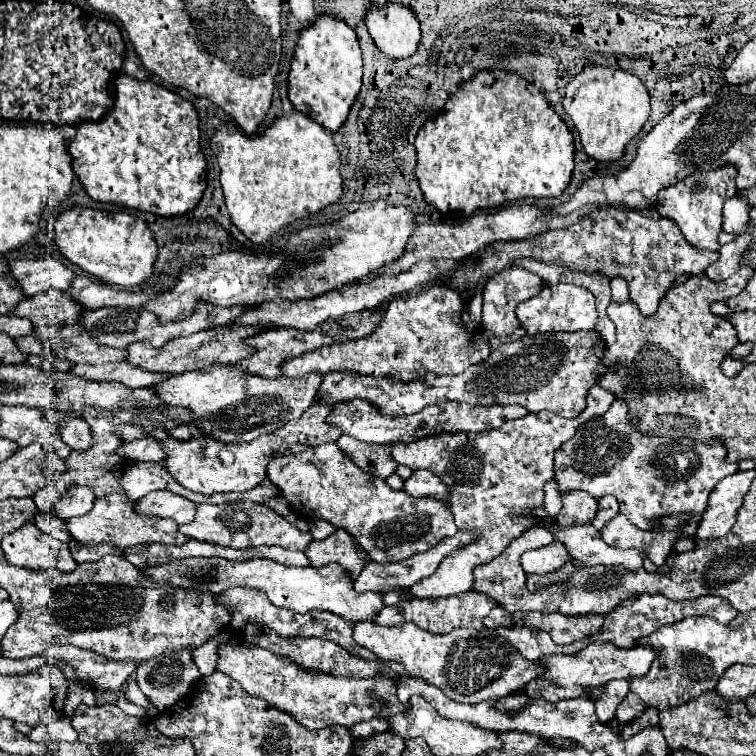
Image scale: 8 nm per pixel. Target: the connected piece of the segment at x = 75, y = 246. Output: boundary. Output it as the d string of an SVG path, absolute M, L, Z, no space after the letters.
M80 206L66 210L54 226L54 242L72 264L104 284L122 288L142 286L154 274L154 262L158 258L154 234L142 218L128 212L102 212Z

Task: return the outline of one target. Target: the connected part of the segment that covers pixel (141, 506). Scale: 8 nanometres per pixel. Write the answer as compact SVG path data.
M156 490L142 500L134 502L134 510L140 516L156 516L156 518L172 518L178 524L188 524L194 520L196 504L186 500L184 496L172 494L168 490Z

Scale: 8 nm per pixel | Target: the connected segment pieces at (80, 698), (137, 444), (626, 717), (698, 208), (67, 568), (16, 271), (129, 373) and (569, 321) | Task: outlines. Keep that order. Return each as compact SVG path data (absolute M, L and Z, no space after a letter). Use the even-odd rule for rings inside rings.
M71 685L68 698L65 700L65 710L68 714L72 714L74 706L78 704L88 704L88 706L96 706L96 696L91 689L87 689L80 685Z
M152 438L134 440L134 442L122 442L116 448L116 454L120 458L132 460L132 462L160 462L164 460L164 452L160 452L160 446Z
M630 692L619 704L614 714L620 724L627 724L639 719L646 708L646 704L636 694Z
M724 166L712 172L696 172L678 184L666 188L658 196L658 204L662 206L662 212L666 218L676 220L678 228L682 230L684 238L698 248L708 248L708 250L720 250L718 244L718 234L722 232L722 206L726 200L730 200L736 194L736 170L732 166Z
M24 524L24 528L4 536L2 550L12 566L26 570L56 568L60 572L72 572L76 568L68 544L48 536L36 524Z
M54 258L46 260L14 260L10 262L8 276L16 280L24 296L34 296L46 292L48 288L66 290L72 276L76 276L68 266L56 262Z
M128 362L98 364L98 366L80 364L80 366L74 366L70 374L92 380L92 382L120 382L124 386L154 386L156 382L162 382L168 378L154 372L144 372L142 368L136 368Z
M556 284L556 286L544 286L540 294L534 298L518 304L516 316L526 330L528 336L544 334L544 332L578 332L578 330L594 330L598 312L594 306L594 296L578 286L572 284Z

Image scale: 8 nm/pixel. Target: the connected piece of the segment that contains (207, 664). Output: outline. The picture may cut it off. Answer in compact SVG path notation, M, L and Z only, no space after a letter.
M228 630L226 632L220 632L216 638L208 640L202 648L198 648L198 650L192 652L194 654L192 660L198 666L198 670L200 670L202 676L210 676L216 670L216 640L224 640L228 636L230 636Z

